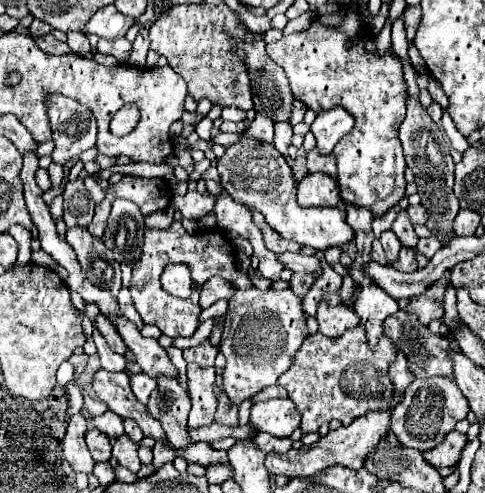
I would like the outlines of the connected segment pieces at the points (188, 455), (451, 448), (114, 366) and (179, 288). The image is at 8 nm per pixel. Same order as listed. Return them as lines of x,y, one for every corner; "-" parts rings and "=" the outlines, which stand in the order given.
194,443
184,451
176,451
180,457
184,457
188,463
200,463
200,465
212,465
212,463
226,463
226,451
214,451
208,443
=
452,431
452,433
448,433
448,439
444,439
444,443
440,447
436,447
436,451
428,451
428,453
424,453
424,457
428,457
428,463
432,463
436,469
454,467
460,463
462,449
466,447
466,443
468,443
466,433
=
94,331
94,341
96,341
96,347
98,347
98,355
100,355
100,363
102,363
102,369
106,371
124,371
126,369
126,359
124,355
118,355
114,353
108,343
104,343
104,337
102,335
96,335
=
168,265
162,273
162,287
168,294
180,298
184,298
184,293
192,293
188,265

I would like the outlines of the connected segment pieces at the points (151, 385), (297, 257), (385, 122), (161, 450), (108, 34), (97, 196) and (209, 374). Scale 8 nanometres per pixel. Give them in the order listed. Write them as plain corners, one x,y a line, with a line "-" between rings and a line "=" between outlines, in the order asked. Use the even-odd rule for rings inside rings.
140,373
140,375
132,375
130,385
132,385
132,391
134,391
136,399
142,405
146,405
148,399
150,399
150,393
158,387
158,381
152,379
152,377
148,377
148,375
144,375
144,373
=
288,253
288,255
280,255
280,261
284,265
288,265
292,271
316,273
318,277
322,275
322,267
320,267
318,257
308,257
308,255
302,255
302,253
=
342,5
338,9
338,13
318,15
308,31
302,31
296,35
286,35
276,43
266,45
266,53
274,63
278,63
286,71
292,93
298,101
302,101
316,113
322,113
322,111
328,111
328,109
340,105
354,117
354,121
356,121
354,129
344,139
340,139
332,151
336,157
336,163
338,163
336,179
340,185
340,197
346,205
364,207
374,217
382,217
392,207
396,207
396,203
404,197
404,187
406,187
406,181
404,181
406,161
404,161
402,147
398,141
398,127
404,121
406,83
404,83
402,65
396,61
396,57
392,57
388,53
390,51
390,25
386,23
384,29
374,37
364,35
362,31
364,31
364,25
362,25
362,17
358,15
358,11
-
348,39
354,39
352,47
348,47
-
366,39
374,39
374,43
378,45
378,55
370,55
364,51
=
162,441
154,445
154,461
152,461
152,465
156,469
160,469
164,463
172,463
174,459
176,459
176,453
172,453
172,449
166,447
=
106,5
92,15
92,19
86,25
86,33
94,33
102,39
118,39
126,35
132,23
132,17
118,13
114,5
=
87,177
84,180
84,184
88,189
90,196
94,199
94,202
100,204
106,196
106,191
104,191
91,177
=
188,363
188,393
192,399
192,409
188,417
190,427
210,425
212,415
216,413
216,395
212,391
216,373
214,367
198,367
196,363

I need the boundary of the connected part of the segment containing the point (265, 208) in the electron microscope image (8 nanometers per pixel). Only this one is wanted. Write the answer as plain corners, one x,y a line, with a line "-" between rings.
242,135
236,143
226,147
226,153
218,159
216,169
220,173
220,183
226,189
226,193
236,203
260,211
266,217
266,223
276,233
280,233
280,237
288,241
296,241
300,245
310,245
320,251
328,247
342,247
344,243
352,241
354,231
344,221
344,209
300,207
296,203
294,173
274,145

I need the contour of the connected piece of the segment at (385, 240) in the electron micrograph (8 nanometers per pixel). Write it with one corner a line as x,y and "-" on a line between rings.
384,231
382,237
380,237
380,243
386,251
386,259
388,259
388,265
394,265
398,261
398,251
402,247
402,243
398,241
398,237
392,233
392,231

